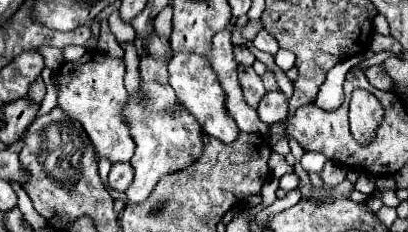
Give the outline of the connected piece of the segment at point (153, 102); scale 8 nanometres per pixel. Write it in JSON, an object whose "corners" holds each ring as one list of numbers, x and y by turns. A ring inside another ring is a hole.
{"corners":[[150,53,140,57,138,71,142,81,142,91,130,93,122,107,122,117,136,143,136,151,130,161,136,171,136,177,130,189,126,191,126,197,130,203,146,201,152,189,156,187,156,181,160,181,168,173,186,169,188,165,192,165,192,161,196,161,202,155,204,131,200,129,200,123,178,103,168,83,170,57,172,55,168,55,166,59,156,59]]}

